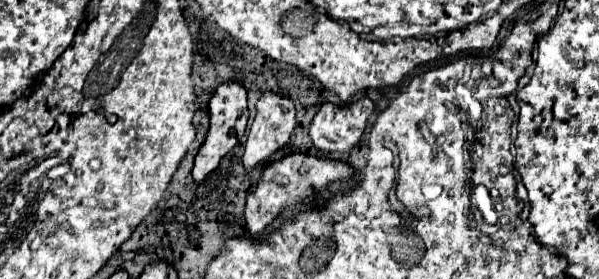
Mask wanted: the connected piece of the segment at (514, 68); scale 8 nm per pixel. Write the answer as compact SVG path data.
M526 22L515 23L512 32L495 53L495 59L500 62L492 62L492 74L502 84L494 88L494 95L510 95L516 92L519 79L533 63L534 40L536 32L532 32Z

